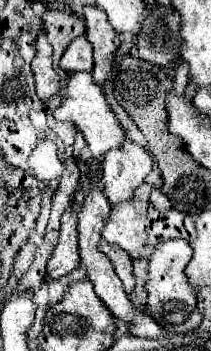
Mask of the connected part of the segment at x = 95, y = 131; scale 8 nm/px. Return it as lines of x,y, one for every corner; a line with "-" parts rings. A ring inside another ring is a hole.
77,72
69,76
67,84
67,100
61,98
61,106
53,114
57,120
71,120
85,136
85,142
93,154
95,160
103,160
109,150
121,148
127,138
127,128
121,124
121,120
115,116
111,106
105,100
103,88
93,80
89,72

